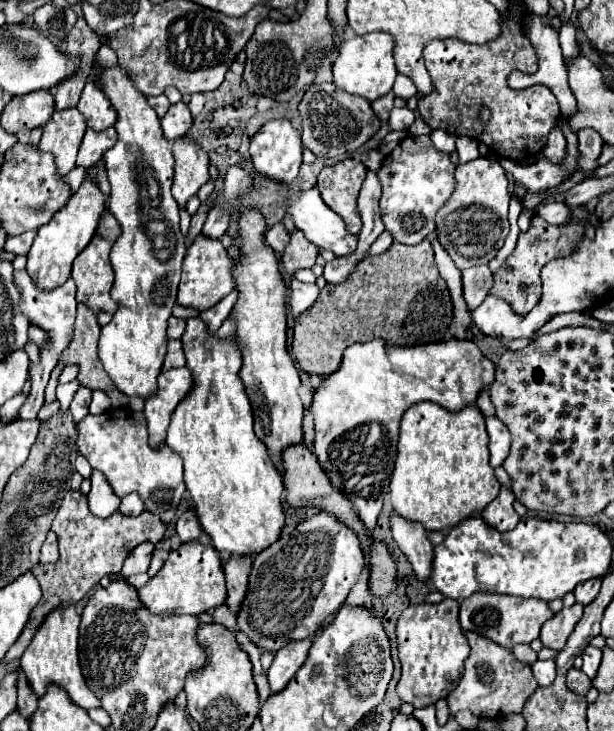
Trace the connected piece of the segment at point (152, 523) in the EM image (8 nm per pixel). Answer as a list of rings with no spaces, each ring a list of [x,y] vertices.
[[[67,492],[63,502],[61,502],[61,508],[53,520],[51,530],[59,538],[59,554],[61,556],[55,564],[37,566],[33,570],[33,576],[41,584],[43,598],[37,604],[37,608],[33,610],[25,630],[21,632],[21,638],[11,646],[11,650],[3,662],[11,662],[15,658],[21,658],[21,654],[25,652],[29,642],[33,640],[33,636],[39,630],[39,626],[43,624],[43,620],[55,608],[61,608],[63,604],[77,604],[95,584],[99,584],[99,580],[103,576],[107,576],[111,572],[119,572],[125,558],[129,556],[129,552],[135,546],[139,546],[141,542],[157,544],[165,534],[165,524],[159,520],[159,516],[149,514],[149,512],[143,512],[135,518],[123,516],[121,512],[115,512],[113,516],[103,520],[103,518],[97,518],[89,512],[87,498],[81,492]]]

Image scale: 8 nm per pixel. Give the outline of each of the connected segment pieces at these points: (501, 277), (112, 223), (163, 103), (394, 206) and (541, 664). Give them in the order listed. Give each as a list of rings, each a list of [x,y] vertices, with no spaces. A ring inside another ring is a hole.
[[[571,208],[571,210],[573,210],[573,222],[567,226],[551,226],[541,216],[531,218],[531,228],[525,234],[519,234],[515,250],[503,262],[503,266],[493,274],[493,286],[489,294],[509,302],[517,314],[527,314],[541,300],[541,278],[539,278],[541,268],[553,258],[571,254],[583,236],[585,230],[583,220],[587,222],[587,212],[583,208]]]
[[[105,212],[103,218],[101,218],[101,224],[97,228],[97,234],[89,242],[89,246],[73,262],[71,278],[77,284],[77,302],[85,304],[95,314],[99,314],[99,312],[113,314],[117,310],[117,302],[109,296],[109,290],[113,286],[113,268],[111,268],[111,262],[109,262],[109,252],[111,252],[115,240],[119,238],[119,234],[121,234],[119,222],[115,220],[115,216],[111,212]]]
[[[161,94],[161,96],[149,96],[149,104],[153,106],[153,110],[157,112],[157,116],[159,116],[159,118],[163,118],[163,116],[167,114],[169,106],[171,106],[165,94]]]
[[[405,136],[397,148],[385,156],[377,176],[383,186],[379,200],[381,218],[395,242],[415,246],[435,230],[435,214],[453,192],[453,162],[449,154],[437,150],[429,136]]]
[[[537,660],[533,664],[533,674],[539,686],[551,686],[557,672],[555,672],[555,660]]]

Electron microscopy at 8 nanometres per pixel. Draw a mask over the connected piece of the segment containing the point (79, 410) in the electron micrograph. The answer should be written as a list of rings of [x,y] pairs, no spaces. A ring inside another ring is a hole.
[[[81,386],[71,402],[71,414],[75,418],[75,422],[79,422],[81,418],[85,418],[89,414],[89,402],[91,402],[91,388],[87,386]]]

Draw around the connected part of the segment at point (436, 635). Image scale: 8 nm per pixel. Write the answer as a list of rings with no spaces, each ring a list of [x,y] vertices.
[[[445,598],[439,604],[417,604],[409,606],[397,622],[399,640],[399,660],[401,660],[401,680],[397,684],[397,694],[403,702],[423,708],[435,704],[457,686],[463,664],[469,656],[469,644],[459,624],[459,602]]]

